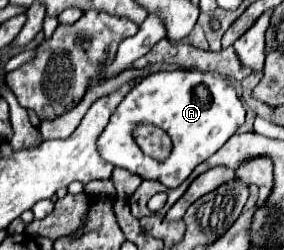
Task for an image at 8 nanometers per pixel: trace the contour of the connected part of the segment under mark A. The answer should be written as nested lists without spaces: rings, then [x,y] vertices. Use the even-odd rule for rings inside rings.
[[[198,70],[150,72],[124,96],[124,100],[114,110],[112,118],[108,120],[108,126],[104,128],[104,132],[98,138],[98,152],[104,160],[108,160],[114,166],[126,168],[126,170],[130,170],[142,178],[148,178],[148,180],[160,180],[168,188],[176,188],[178,184],[184,182],[184,178],[188,178],[188,174],[200,162],[210,158],[238,130],[238,126],[244,122],[244,112],[246,112],[244,104],[240,102],[232,84],[228,80],[222,80],[214,74],[210,74],[210,72],[198,72]],[[140,124],[152,124],[152,126],[164,128],[168,132],[168,136],[172,138],[172,144],[174,144],[170,158],[166,158],[164,162],[158,162],[140,150],[140,146],[134,140],[134,128]]]

